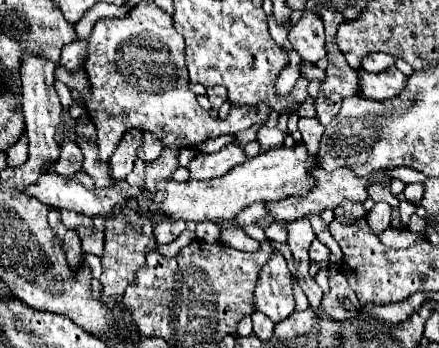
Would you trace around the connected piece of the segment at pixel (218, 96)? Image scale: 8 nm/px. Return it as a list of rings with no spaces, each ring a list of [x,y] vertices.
[[[223,86],[207,88],[207,98],[211,100],[211,104],[213,104],[213,108],[215,108],[215,110],[219,110],[219,106],[221,106],[223,102],[227,102],[227,100],[229,100],[227,90],[223,90]]]

